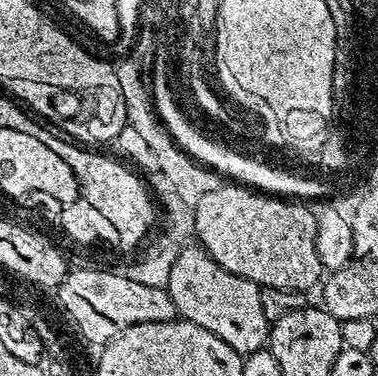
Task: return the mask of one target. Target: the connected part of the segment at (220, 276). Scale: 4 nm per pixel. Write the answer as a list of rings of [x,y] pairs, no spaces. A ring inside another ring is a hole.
[[[186,246],[182,249],[172,266],[165,289],[181,319],[208,330],[232,351],[249,354],[259,351],[267,343],[268,321],[264,318],[263,293],[258,285],[223,271],[201,247]]]

